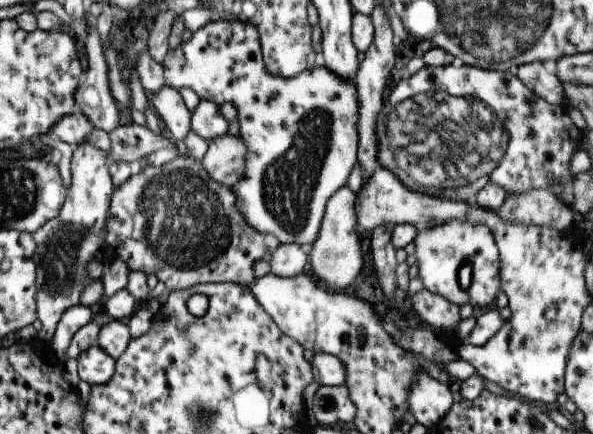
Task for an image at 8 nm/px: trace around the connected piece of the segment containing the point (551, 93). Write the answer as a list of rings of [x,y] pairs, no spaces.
[[[540,61],[520,64],[512,71],[529,90],[545,99],[545,102],[559,105],[564,100],[562,82],[556,75],[547,72]]]

